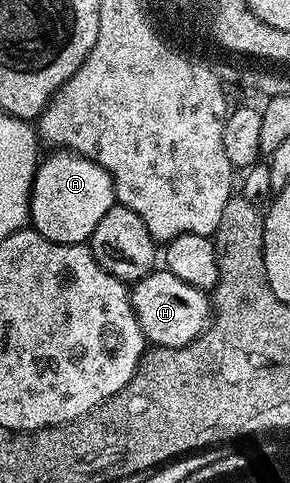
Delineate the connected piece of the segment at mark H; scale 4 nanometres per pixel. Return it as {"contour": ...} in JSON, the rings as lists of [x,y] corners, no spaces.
{"contour":[[[154,269],[147,277],[132,284],[129,300],[146,340],[153,347],[185,347],[205,332],[211,322],[211,299],[195,285],[179,281],[171,272]]]}

